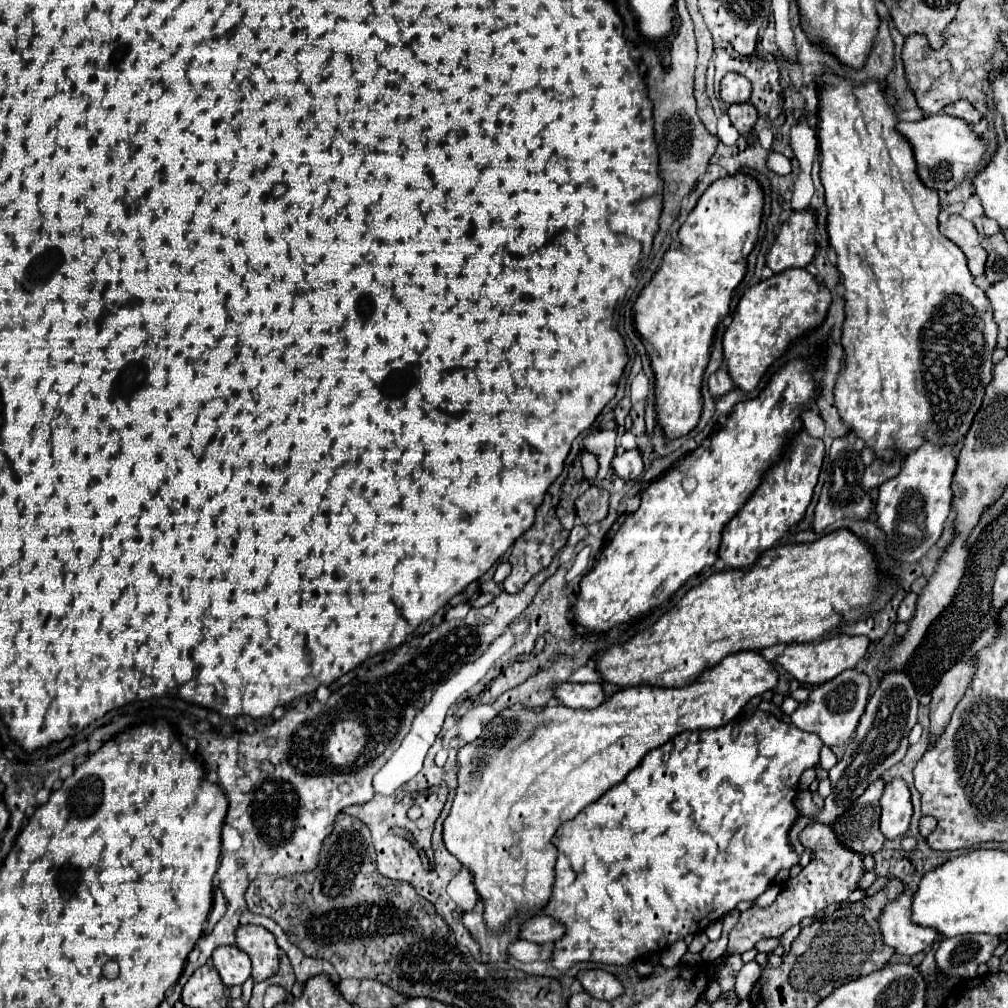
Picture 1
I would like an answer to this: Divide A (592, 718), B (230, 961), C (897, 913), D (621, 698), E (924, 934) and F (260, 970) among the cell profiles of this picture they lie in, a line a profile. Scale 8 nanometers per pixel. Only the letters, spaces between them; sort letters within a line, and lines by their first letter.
A D
B
C E
F

